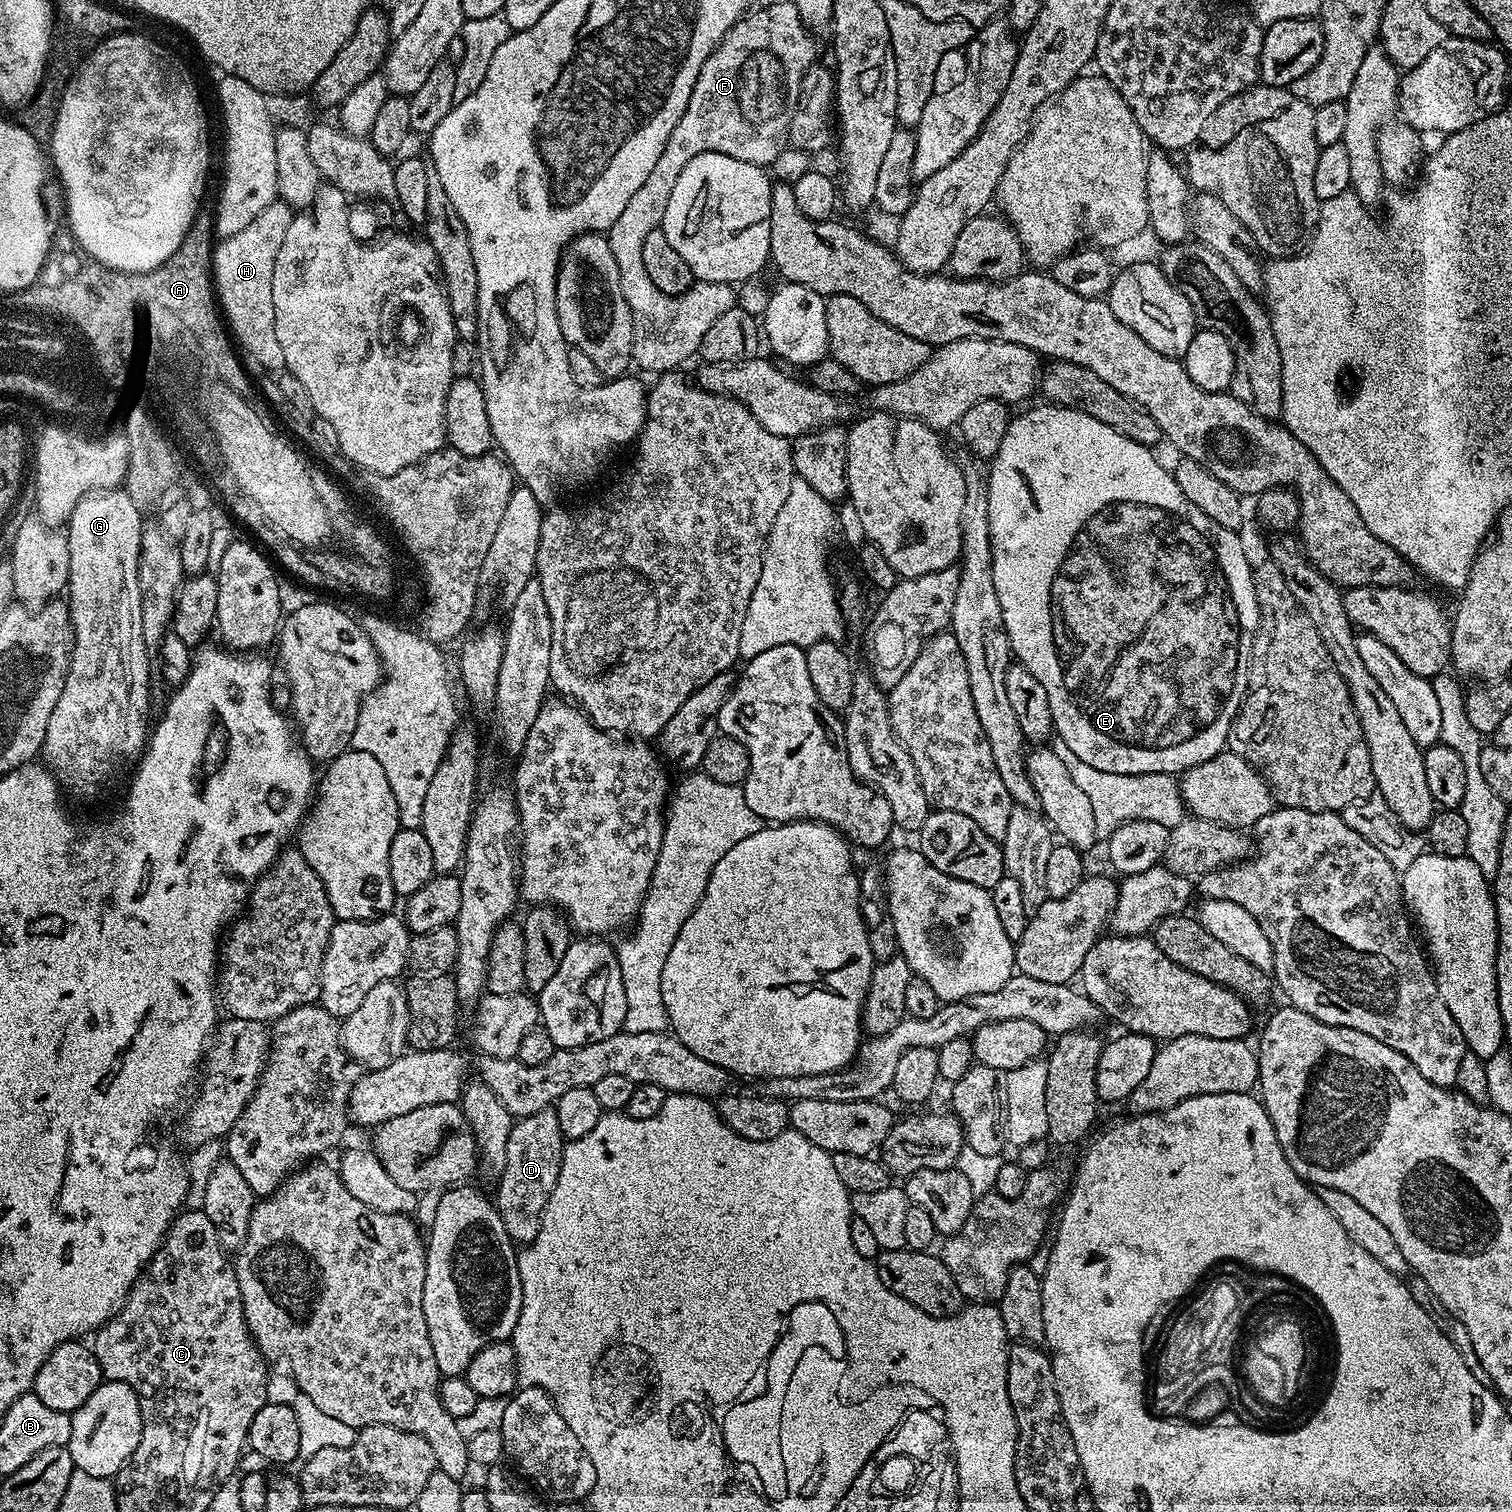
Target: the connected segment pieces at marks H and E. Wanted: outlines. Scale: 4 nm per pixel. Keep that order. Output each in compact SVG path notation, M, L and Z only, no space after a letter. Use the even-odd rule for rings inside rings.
M275 200L245 229L223 237L210 256L217 303L233 339L256 363L277 372L285 369L285 360L275 329L274 265L293 215L293 209L284 201Z
M1040 402L1040 405L1038 405L1038 406L1037 406L1037 408L1028 408L1028 409L1026 409L1026 410L1025 410L1025 412L1024 412L1024 413L1022 413L1022 414L1021 414L1021 416L1019 416L1019 414L1016 414L1016 415L1013 415L1013 417L1012 417L1012 420L1011 420L1011 421L1010 421L1010 423L1008 423L1008 429L1007 429L1007 430L1006 430L1006 438L1002 438L1002 446L998 446L998 454L997 454L997 455L996 455L996 457L994 457L994 458L993 458L993 459L992 459L992 460L991 460L991 462L990 462L990 467L989 467L989 468L992 468L992 469L990 469L990 470L989 470L989 472L986 472L986 487L987 487L987 490L988 490L988 513L989 513L989 514L990 514L990 542L991 542L991 543L992 543L992 573L993 573L993 574L994 574L994 590L998 590L998 606L1002 606L1002 622L1003 622L1003 623L1004 623L1004 633L1006 633L1006 634L1007 634L1007 636L1008 636L1008 647L1009 647L1009 649L1010 649L1010 652L1011 652L1011 655L1012 655L1012 656L1013 656L1013 657L1015 657L1015 659L1016 659L1016 660L1017 660L1017 661L1019 661L1019 663L1022 663L1022 664L1024 664L1024 665L1025 665L1025 666L1026 666L1026 670L1030 670L1030 674L1034 674L1034 678L1038 678L1038 682L1042 682L1042 686L1043 686L1043 687L1044 687L1044 688L1045 688L1045 690L1046 690L1046 699L1048 699L1048 700L1049 700L1049 701L1050 701L1050 714L1051 714L1051 715L1052 715L1052 726L1053 726L1053 729L1054 729L1054 732L1055 732L1055 735L1056 735L1056 736L1057 736L1057 737L1058 737L1058 739L1059 739L1059 740L1061 740L1061 741L1062 741L1062 742L1066 742L1066 746L1070 746L1070 750L1074 750L1074 754L1078 754L1078 758L1082 758L1082 762L1086 762L1086 763L1088 763L1088 764L1089 764L1089 766L1094 766L1094 770L1106 770L1106 771L1107 771L1107 772L1109 772L1109 773L1110 773L1110 774L1154 774L1154 773L1155 773L1155 772L1171 772L1171 773L1173 773L1173 774L1182 774L1182 773L1184 773L1184 772L1185 772L1185 771L1186 771L1186 769L1187 769L1187 768L1193 768L1193 767L1194 767L1194 766L1198 766L1198 765L1199 765L1199 764L1201 764L1201 763L1202 763L1202 762L1206 762L1206 761L1207 761L1207 760L1209 760L1209 759L1210 759L1210 758L1214 758L1214 757L1215 757L1215 756L1216 756L1216 755L1218 755L1218 754L1219 754L1219 752L1222 752L1222 751L1225 751L1225 748L1226 748L1226 745L1227 745L1227 743L1228 743L1228 731L1229 731L1229 730L1230 730L1230 729L1232 729L1232 723L1233 723L1233 722L1235 722L1235 721L1236 721L1236 714L1237 714L1237 712L1239 712L1239 711L1240 711L1240 704L1241 704L1241 703L1242 703L1242 701L1243 701L1243 700L1244 700L1244 693L1245 693L1245 692L1247 692L1247 690L1248 690L1248 666L1249 666L1249 664L1251 664L1251 663L1252 663L1252 647L1253 647L1253 646L1254 646L1254 638L1255 638L1255 637L1256 637L1256 631L1257 631L1257 630L1258 630L1258 626L1259 626L1259 625L1260 625L1260 607L1259 607L1259 606L1258 606L1258 598L1257 598L1257 597L1256 597L1256 587L1255 587L1255 586L1254 586L1254 578L1253 578L1253 577L1252 577L1252 573L1253 573L1253 571L1254 571L1254 564L1253 564L1253 561L1251 561L1251 562L1250 562L1250 561L1248 561L1248 556L1247 556L1247 554L1246 554L1246 553L1244 553L1244 544L1243 544L1243 542L1242 542L1242 541L1240 541L1240 540L1239 540L1239 539L1240 539L1240 538L1241 538L1241 537L1240 537L1240 536L1239 536L1239 535L1237 535L1237 533L1234 533L1234 532L1231 532L1231 531L1230 531L1230 530L1226 530L1226 529L1225 529L1225 528L1223 528L1223 527L1222 527L1222 526L1218 526L1218 522L1214 522L1214 521L1213 521L1213 520L1211 520L1211 519L1210 519L1210 518L1206 518L1206 514L1202 514L1202 510L1198 510L1198 506L1194 506L1194 502L1190 502L1190 498L1186 498L1186 494L1182 494L1182 490L1181 490L1181 489L1180 489L1180 488L1179 488L1179 486L1178 486L1178 482L1177 482L1177 481L1176 481L1176 480L1175 480L1175 479L1174 479L1174 478L1173 478L1173 477L1172 477L1172 474L1171 474L1171 471L1169 471L1169 469L1168 469L1168 468L1167 468L1167 467L1166 467L1166 468L1165 468L1165 469L1164 469L1164 468L1163 468L1163 466L1162 466L1162 465L1160 465L1160 464L1159 464L1159 462L1158 462L1158 461L1156 461L1156 456L1155 456L1155 455L1156 455L1156 454L1157 454L1157 453L1156 453L1156 452L1155 452L1155 451L1153 451L1153 449L1151 449L1151 448L1147 448L1147 447L1146 447L1146 446L1142 446L1142 445L1141 445L1141 444L1139 444L1139 443L1138 443L1138 442L1134 442L1134 441L1133 441L1133 440L1131 440L1131 439L1130 439L1130 438L1126 438L1126 437L1125 437L1125 436L1123 436L1123 435L1122 435L1122 434L1118 434L1118 430L1110 430L1110 426L1106 426L1106 422L1098 422L1098 418L1090 418L1090 414L1086 414L1086 413L1085 413L1085 412L1079 412L1079 410L1077 410L1077 408L1061 408L1061 407L1060 407L1060 405L1058 405L1058 404L1053 404L1053 403L1051 403L1051 402Z

